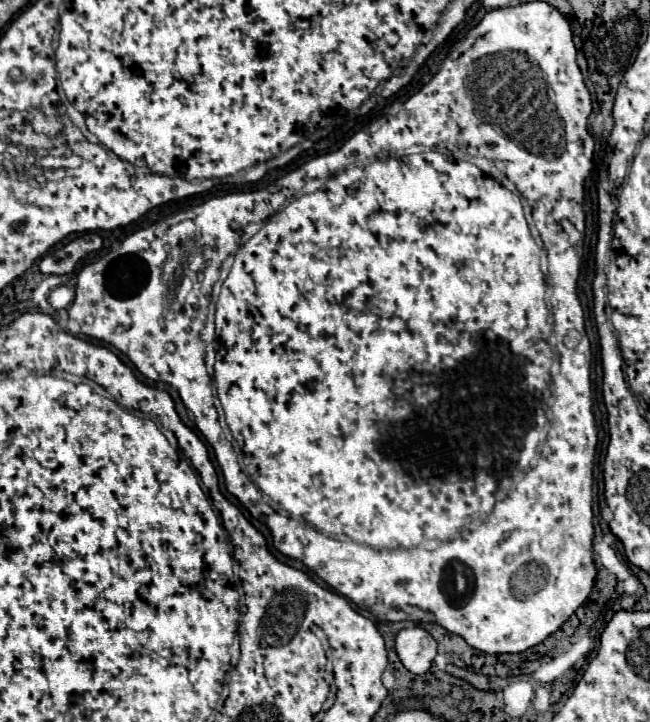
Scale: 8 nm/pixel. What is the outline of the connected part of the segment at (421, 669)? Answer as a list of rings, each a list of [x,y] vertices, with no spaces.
[[[420,627],[402,629],[396,635],[396,653],[402,665],[416,675],[428,673],[436,657],[436,641]]]

